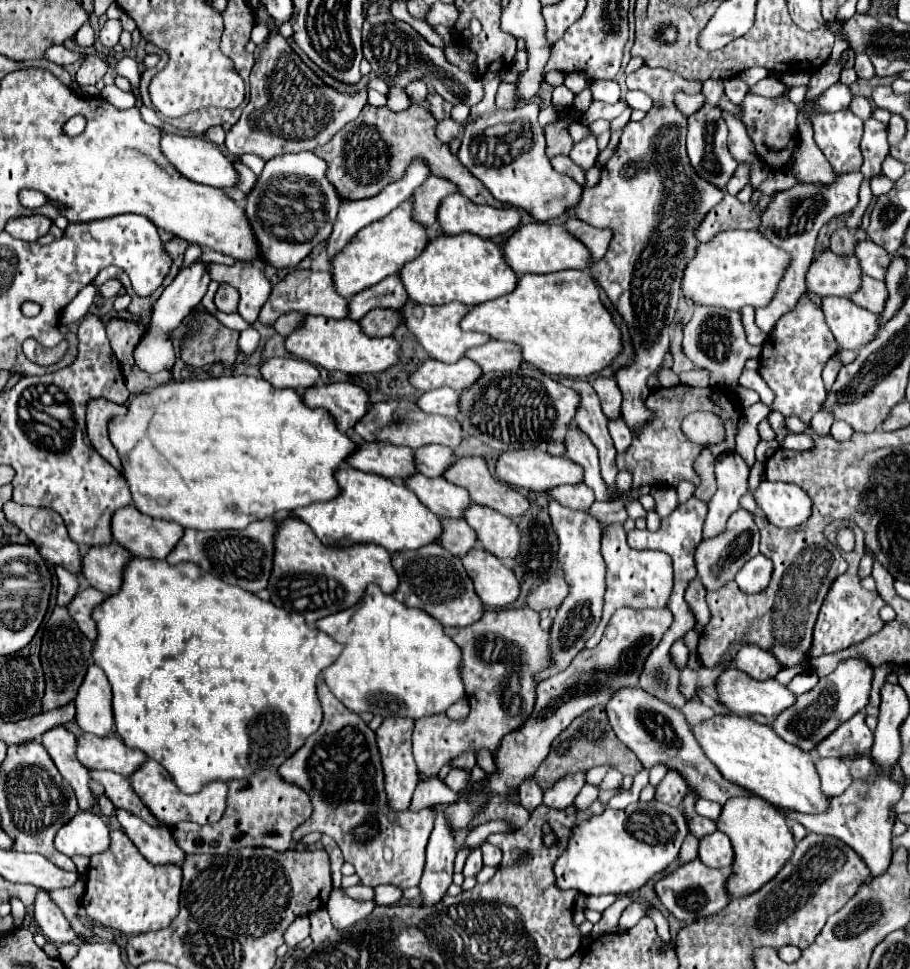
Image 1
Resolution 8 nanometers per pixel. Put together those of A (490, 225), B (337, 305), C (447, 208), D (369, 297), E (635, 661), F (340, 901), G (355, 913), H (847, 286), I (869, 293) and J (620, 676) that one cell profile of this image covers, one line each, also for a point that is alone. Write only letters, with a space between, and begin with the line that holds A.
A C
B
D
E J
F G
H
I

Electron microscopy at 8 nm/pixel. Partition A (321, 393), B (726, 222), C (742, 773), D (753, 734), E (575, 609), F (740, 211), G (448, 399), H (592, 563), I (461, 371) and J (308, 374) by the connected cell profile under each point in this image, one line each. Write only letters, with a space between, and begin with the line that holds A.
A
B F
C D
E H
G
I
J

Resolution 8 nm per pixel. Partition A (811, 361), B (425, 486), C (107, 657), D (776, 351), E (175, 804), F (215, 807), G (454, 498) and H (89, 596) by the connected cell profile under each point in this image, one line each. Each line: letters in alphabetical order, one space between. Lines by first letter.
A D
B G
C
E F
H

